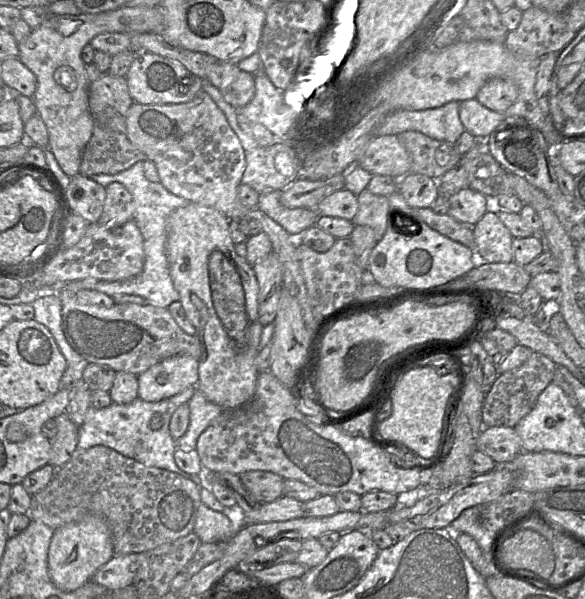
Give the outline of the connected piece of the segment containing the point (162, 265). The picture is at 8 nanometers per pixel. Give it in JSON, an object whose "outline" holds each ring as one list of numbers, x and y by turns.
{"outline":[[139,161,131,168,114,175,98,174,90,177,105,188,113,182,123,184,131,193,135,203,136,211,134,221,143,236,144,266,142,272,130,279,118,281,106,281,96,278,85,278,70,281,64,287,89,288,104,292,109,296,117,293,135,294,146,299,147,303,157,307,167,308,173,301,179,300,179,293,175,289,170,276,169,264,166,255,167,218,175,209,187,206,191,201,174,195,168,191,160,182,149,181,145,176,144,161]]}

